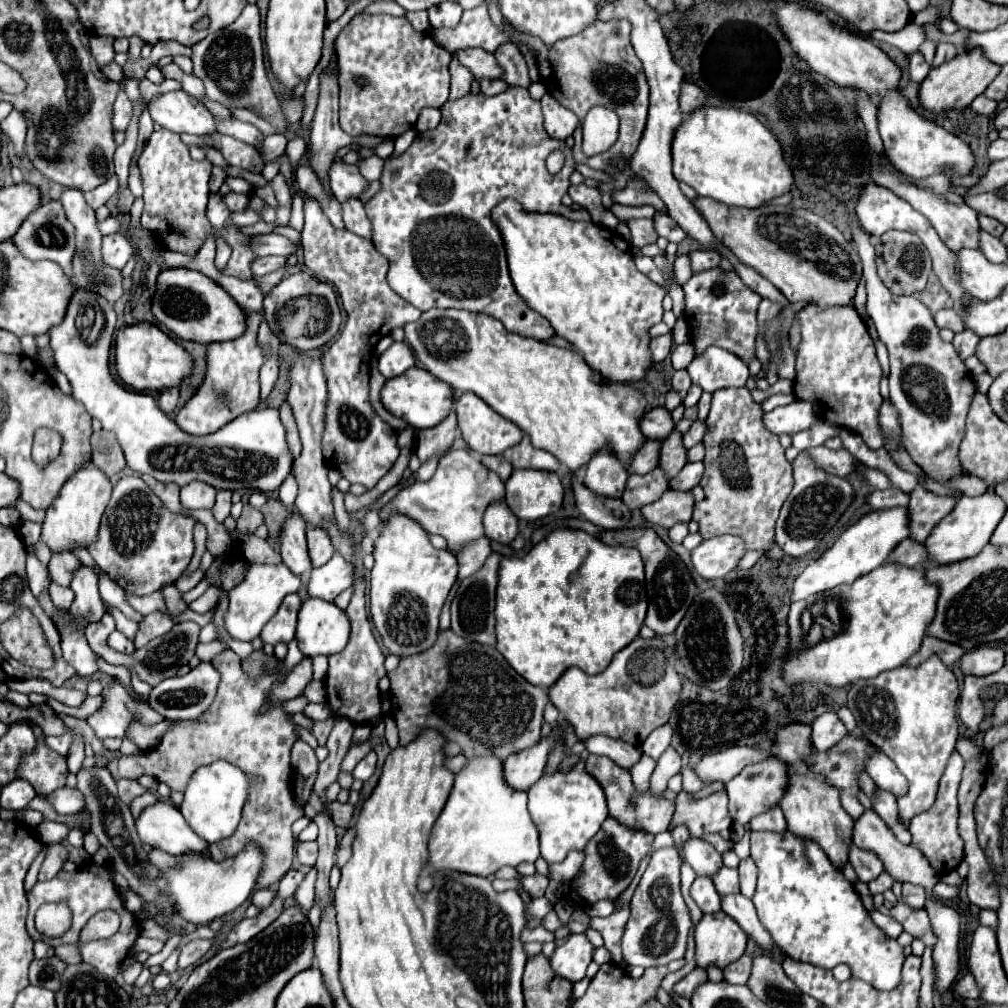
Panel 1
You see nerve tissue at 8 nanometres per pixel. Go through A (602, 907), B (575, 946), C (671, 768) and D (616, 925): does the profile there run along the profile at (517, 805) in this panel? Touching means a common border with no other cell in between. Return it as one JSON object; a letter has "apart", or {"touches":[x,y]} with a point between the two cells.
{"A":"apart","B":"apart","C":"apart","D":"apart"}

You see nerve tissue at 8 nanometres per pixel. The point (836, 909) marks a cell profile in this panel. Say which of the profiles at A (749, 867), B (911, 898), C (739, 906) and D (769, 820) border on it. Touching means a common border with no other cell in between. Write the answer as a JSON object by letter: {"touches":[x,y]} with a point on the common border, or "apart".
{"A":{"touches":[757,875]},"B":"apart","C":{"touches":[762,924]},"D":{"touches":[770,831]}}

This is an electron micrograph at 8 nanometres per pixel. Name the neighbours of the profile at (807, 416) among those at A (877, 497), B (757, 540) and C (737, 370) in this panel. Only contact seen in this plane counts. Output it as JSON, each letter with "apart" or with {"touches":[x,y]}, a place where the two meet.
{"A":"apart","B":{"touches":[766,427]},"C":"apart"}

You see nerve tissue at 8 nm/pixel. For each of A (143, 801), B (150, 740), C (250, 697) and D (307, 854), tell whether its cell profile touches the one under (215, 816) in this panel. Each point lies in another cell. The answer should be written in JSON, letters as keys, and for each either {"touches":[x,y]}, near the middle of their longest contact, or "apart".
{"A":"apart","B":"apart","C":{"touches":[246,797]},"D":"apart"}

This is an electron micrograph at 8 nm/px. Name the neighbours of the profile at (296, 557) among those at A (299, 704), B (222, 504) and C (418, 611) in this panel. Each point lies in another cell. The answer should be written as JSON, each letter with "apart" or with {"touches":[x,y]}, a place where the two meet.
{"A":"apart","B":"apart","C":"apart"}

